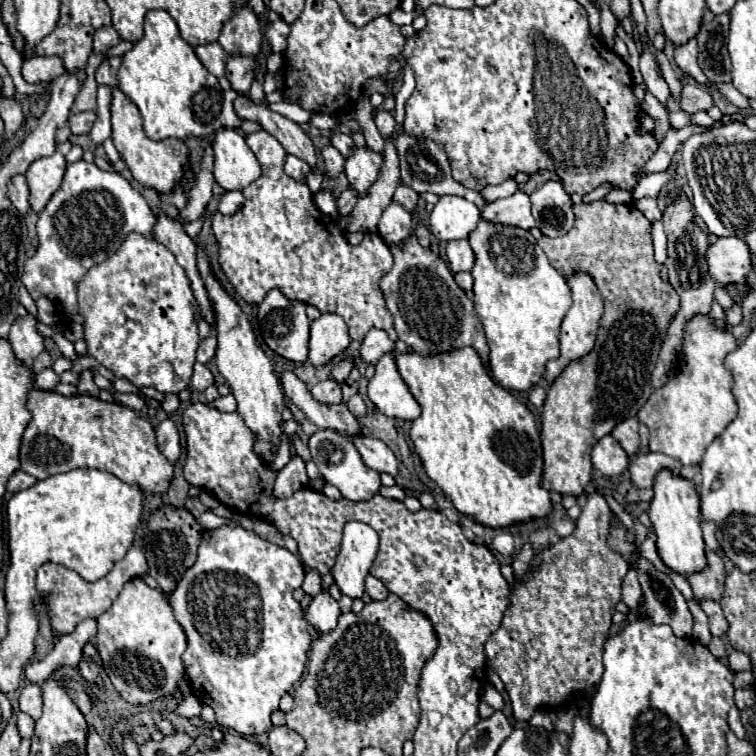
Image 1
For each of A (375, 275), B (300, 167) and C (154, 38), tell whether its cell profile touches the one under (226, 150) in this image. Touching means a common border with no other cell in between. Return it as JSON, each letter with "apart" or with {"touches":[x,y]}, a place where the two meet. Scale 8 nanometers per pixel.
{"A":{"touches":[255,158]},"B":"apart","C":{"touches":[225,128]}}

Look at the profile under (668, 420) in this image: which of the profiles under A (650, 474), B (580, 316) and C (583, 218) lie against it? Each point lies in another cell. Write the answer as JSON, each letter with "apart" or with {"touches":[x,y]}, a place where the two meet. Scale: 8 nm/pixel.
{"A":{"touches":[668,455]},"B":"apart","C":{"touches":[644,404]}}

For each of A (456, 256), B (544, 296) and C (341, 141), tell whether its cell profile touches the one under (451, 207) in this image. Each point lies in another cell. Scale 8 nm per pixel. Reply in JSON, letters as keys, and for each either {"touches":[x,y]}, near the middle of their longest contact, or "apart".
{"A":{"touches":[456,239]},"B":{"touches":[473,229]},"C":"apart"}

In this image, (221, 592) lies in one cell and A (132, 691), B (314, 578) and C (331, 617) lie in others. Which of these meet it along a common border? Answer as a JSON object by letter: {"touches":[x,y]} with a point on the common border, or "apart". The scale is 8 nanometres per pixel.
{"A":{"touches":[183,632]},"B":{"touches":[304,577]},"C":{"touches":[309,622]}}

